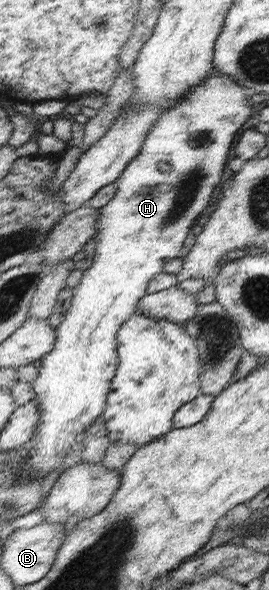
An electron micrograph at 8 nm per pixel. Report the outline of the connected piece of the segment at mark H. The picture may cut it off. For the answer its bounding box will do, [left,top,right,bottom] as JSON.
[29,68,253,478]

